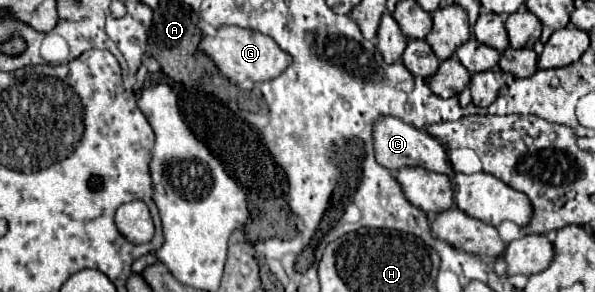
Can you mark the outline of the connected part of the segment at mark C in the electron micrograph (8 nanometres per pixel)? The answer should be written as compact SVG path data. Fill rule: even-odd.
M391 115L379 117L373 123L373 147L375 147L375 159L379 165L387 167L389 171L397 171L405 165L421 165L435 173L447 173L453 175L449 161L447 161L447 149L441 145L439 139L411 127L409 123L403 123L401 119L395 119Z

